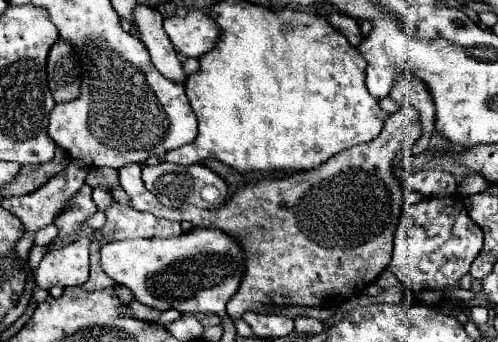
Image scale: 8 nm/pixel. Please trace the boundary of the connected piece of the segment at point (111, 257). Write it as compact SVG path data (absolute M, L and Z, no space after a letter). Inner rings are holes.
M193 227L187 233L167 237L167 239L123 239L105 243L101 247L101 267L117 285L125 285L135 293L135 299L155 307L159 311L165 311L169 307L187 313L215 313L219 317L225 317L225 305L227 301L237 293L239 283L245 273L245 261L243 261L243 249L237 239L227 235L221 229L207 229L207 227Z

